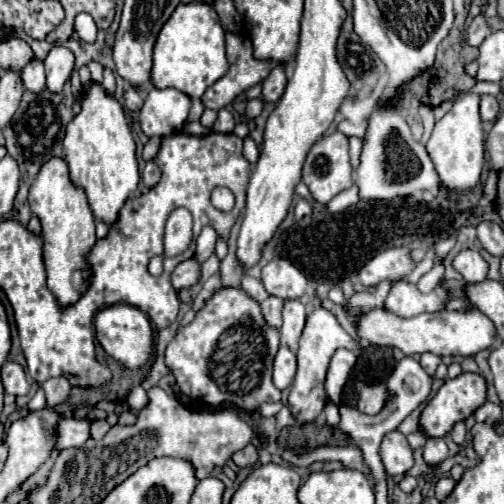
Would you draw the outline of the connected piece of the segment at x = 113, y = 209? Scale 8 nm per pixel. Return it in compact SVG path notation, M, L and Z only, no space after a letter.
M92 82L82 96L82 112L76 114L64 136L64 160L68 162L72 182L82 186L96 220L108 226L116 220L126 198L138 188L140 172L136 162L136 142L126 122L124 108L114 94L108 94L102 84Z

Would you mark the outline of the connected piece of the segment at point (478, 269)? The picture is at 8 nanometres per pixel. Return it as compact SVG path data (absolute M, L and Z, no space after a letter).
M460 250L452 260L454 270L458 270L466 282L480 282L488 274L488 264L482 260L478 250Z

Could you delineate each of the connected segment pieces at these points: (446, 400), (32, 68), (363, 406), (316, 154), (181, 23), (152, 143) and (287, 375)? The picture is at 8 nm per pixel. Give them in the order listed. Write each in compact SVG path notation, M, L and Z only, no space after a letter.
M462 372L458 378L446 380L442 384L442 388L434 394L434 398L426 404L426 408L422 410L420 420L418 420L420 432L424 436L430 436L430 438L442 438L444 434L448 434L452 430L452 426L456 422L460 422L468 414L472 414L484 400L486 400L486 382L484 382L484 378L480 374Z
M32 58L20 72L24 88L32 92L42 92L46 86L46 74L44 74L44 62L38 58Z
M380 384L380 386L364 386L360 390L360 398L356 402L356 408L364 414L376 414L380 412L380 408L384 406L384 402L388 400L388 394L386 394L386 386Z
M336 130L312 146L304 164L302 180L310 188L312 198L320 204L328 204L338 192L354 184L348 138L342 132Z
M210 2L180 4L158 34L158 40L154 46L152 84L156 88L176 88L176 90L188 94L190 98L200 98L208 86L212 86L216 80L220 80L228 72L228 60L226 60L224 46L226 46L226 32Z
M152 136L152 138L146 142L146 146L144 146L142 158L144 158L144 160L154 160L154 158L158 156L160 144L162 144L162 138L158 138L158 136Z
M282 344L278 354L276 354L276 360L274 360L274 384L276 384L276 388L284 390L284 388L292 386L294 376L296 376L296 354L286 344Z

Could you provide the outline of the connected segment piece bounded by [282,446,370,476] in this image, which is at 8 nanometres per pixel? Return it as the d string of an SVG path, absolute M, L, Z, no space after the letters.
M322 446L322 448L308 452L308 454L302 454L302 456L298 456L296 452L284 450L282 458L290 464L296 464L296 466L310 466L316 460L340 460L346 468L360 470L362 474L370 476L370 468L366 466L362 450L358 446Z

